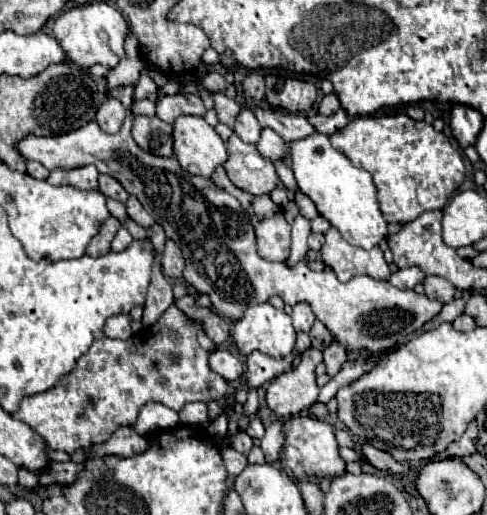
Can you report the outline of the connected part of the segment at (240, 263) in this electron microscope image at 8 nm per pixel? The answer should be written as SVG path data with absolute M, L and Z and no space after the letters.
M90 121L90 125L84 125L82 129L76 129L76 131L66 133L66 135L54 135L54 137L26 135L16 143L16 151L26 161L38 161L46 169L56 169L56 167L74 169L74 165L94 165L100 173L106 173L106 175L114 177L116 181L120 181L122 187L130 195L138 197L138 201L154 217L154 221L164 227L166 235L174 237L174 241L178 241L178 247L182 249L184 259L186 259L184 279L198 293L210 295L212 307L220 315L236 321L238 317L242 317L246 307L268 301L272 295L282 297L284 303L288 303L288 305L296 305L300 301L306 301L314 309L316 317L334 335L334 339L338 343L342 343L346 349L372 349L374 351L374 349L390 347L394 343L406 343L410 337L420 333L424 323L428 323L432 317L436 317L440 313L440 309L444 307L442 301L430 299L426 293L416 293L414 289L398 289L398 287L390 285L388 281L378 281L372 277L354 277L348 283L340 283L336 273L328 267L324 271L312 271L308 267L308 261L321 259L320 252L312 249L308 250L306 259L300 261L296 267L286 267L286 263L272 263L272 261L262 259L256 253L256 239L254 239L254 229L250 225L250 217L242 209L238 199L232 197L230 193L226 193L224 189L216 187L212 179L192 175L186 169L182 169L174 155L164 159L164 157L156 157L152 153L142 151L134 143L134 139L130 135L130 127L132 127L132 123L130 125L124 123L118 133L110 135L110 133L102 133L102 129L98 127L96 121Z

